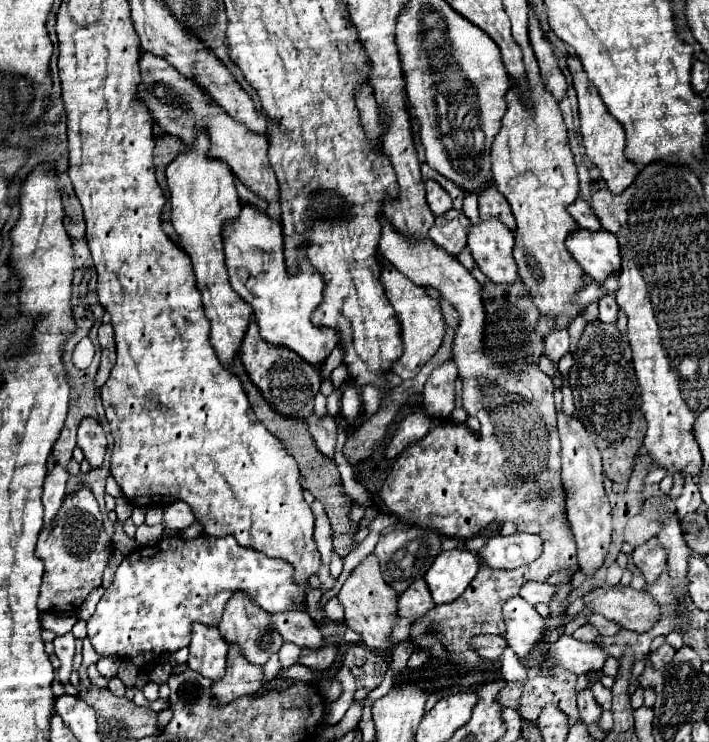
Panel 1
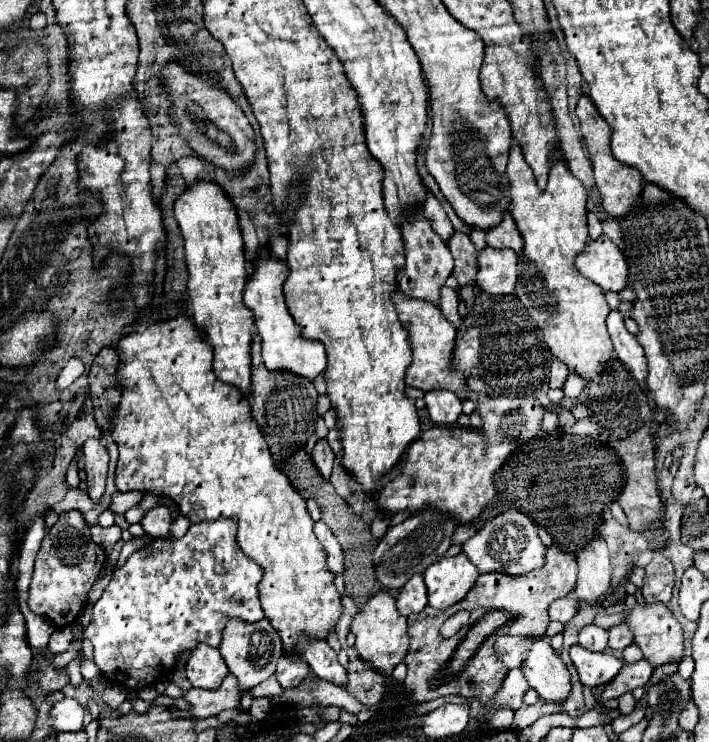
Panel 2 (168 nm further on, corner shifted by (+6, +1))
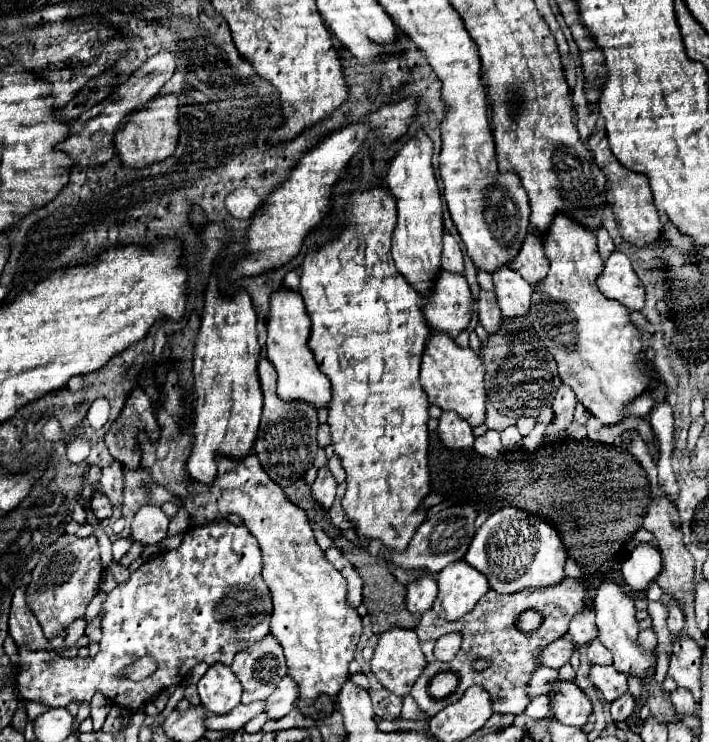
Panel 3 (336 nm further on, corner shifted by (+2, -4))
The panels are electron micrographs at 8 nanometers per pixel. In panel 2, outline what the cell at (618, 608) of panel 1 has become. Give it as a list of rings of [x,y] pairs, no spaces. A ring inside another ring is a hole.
[[[635,604],[625,614],[625,624],[635,634],[635,644],[655,666],[683,658],[683,632],[663,604]]]

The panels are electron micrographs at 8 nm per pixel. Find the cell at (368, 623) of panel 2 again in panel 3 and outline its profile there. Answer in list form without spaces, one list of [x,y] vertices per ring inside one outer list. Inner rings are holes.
[[[393,627],[379,635],[379,643],[377,643],[375,655],[371,659],[371,671],[393,695],[407,697],[409,689],[413,687],[413,681],[417,681],[417,677],[421,675],[425,665],[427,665],[427,657],[423,655],[423,651],[419,647],[419,637],[413,629]]]

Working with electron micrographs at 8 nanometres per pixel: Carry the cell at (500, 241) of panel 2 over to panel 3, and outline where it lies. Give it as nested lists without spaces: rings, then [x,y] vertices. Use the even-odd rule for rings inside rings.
[[[529,233],[523,241],[523,247],[519,251],[519,255],[515,257],[515,261],[511,263],[517,273],[521,273],[521,277],[525,281],[529,281],[531,285],[539,285],[545,279],[545,273],[549,271],[549,261],[545,257],[543,245],[541,241],[537,241],[537,237],[533,233]]]

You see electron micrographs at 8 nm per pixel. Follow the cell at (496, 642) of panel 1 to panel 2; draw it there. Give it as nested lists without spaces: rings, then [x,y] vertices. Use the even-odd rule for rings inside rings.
[[[501,636],[495,642],[495,654],[499,656],[501,662],[505,662],[505,666],[517,668],[521,666],[521,662],[525,660],[525,652],[527,652],[527,638],[519,638],[519,636]]]

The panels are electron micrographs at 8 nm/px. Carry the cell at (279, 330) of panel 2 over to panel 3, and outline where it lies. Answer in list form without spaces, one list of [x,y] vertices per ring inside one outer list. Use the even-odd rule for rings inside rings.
[[[281,289],[271,295],[271,311],[267,321],[267,357],[279,375],[277,395],[285,401],[305,401],[315,409],[323,409],[331,401],[331,385],[329,379],[317,369],[317,361],[307,347],[309,325],[311,321],[305,313],[299,293]]]

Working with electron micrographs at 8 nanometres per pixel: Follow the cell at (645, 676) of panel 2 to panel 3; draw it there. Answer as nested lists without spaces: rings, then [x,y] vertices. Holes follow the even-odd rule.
[[[625,693],[611,703],[611,717],[615,723],[625,723],[633,715],[633,695]]]

